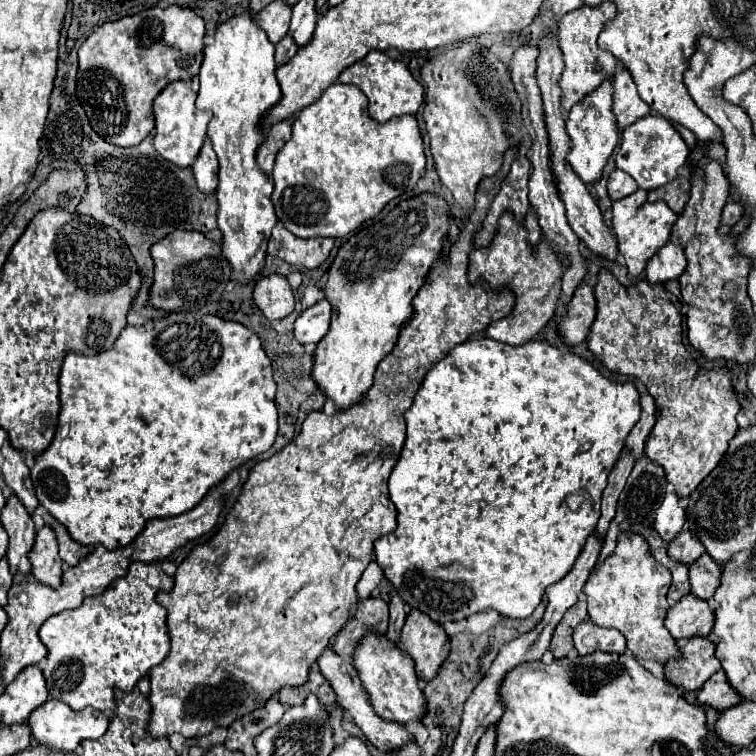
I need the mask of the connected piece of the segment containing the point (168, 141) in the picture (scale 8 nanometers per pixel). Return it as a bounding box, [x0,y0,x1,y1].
[153,82,211,168]

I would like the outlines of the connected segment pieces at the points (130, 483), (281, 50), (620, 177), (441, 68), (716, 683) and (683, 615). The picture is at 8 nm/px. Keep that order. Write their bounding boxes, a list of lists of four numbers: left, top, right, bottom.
[[31,312,277,550],[275,36,297,66],[607,168,637,200],[421,40,531,248],[697,670,739,710],[665,594,715,640]]

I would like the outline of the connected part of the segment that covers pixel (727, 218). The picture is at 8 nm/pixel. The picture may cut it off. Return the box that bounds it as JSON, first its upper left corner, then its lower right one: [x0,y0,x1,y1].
[721,202,743,226]

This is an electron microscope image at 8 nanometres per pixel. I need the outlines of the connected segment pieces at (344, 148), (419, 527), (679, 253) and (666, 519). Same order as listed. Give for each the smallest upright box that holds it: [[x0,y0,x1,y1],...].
[[271,84,425,238],[377,336,639,624],[645,244,685,284],[653,492,687,542]]

